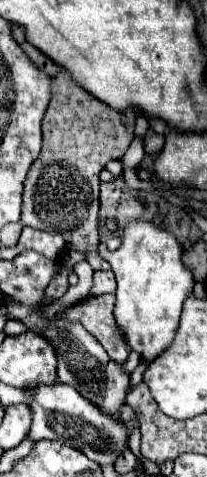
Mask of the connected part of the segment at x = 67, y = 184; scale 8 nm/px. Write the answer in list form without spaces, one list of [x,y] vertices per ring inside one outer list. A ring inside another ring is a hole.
[[[61,72],[53,78],[53,98],[43,116],[43,150],[39,158],[33,162],[29,176],[25,180],[23,192],[23,224],[29,224],[37,230],[57,232],[65,236],[67,248],[83,252],[87,262],[93,270],[107,270],[109,264],[99,256],[99,172],[105,168],[109,160],[121,160],[127,152],[135,130],[135,114],[133,110],[115,110],[95,98],[93,94],[85,92],[69,72]]]

